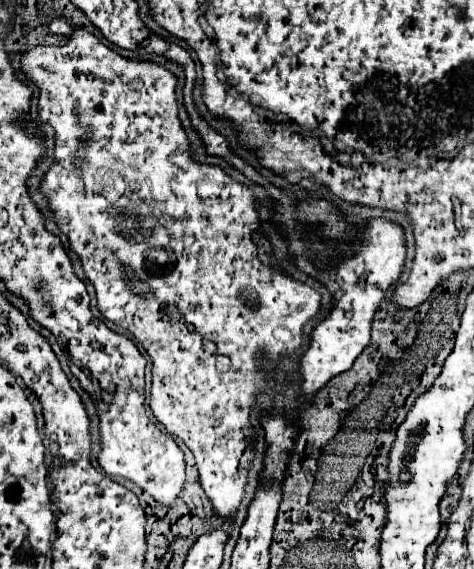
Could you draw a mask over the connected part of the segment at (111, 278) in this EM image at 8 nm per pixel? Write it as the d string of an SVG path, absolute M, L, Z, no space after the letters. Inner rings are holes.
M52 17L48 27L56 35L66 35L70 41L64 47L34 47L32 51L22 55L22 71L26 73L28 79L40 89L40 99L38 99L38 115L40 121L46 125L54 127L56 131L56 165L48 171L48 183L46 185L46 195L50 201L50 207L54 211L54 219L60 227L62 233L66 233L70 241L70 249L82 259L82 267L86 277L94 283L96 287L96 297L98 297L98 309L100 313L108 319L114 321L116 325L122 325L128 329L148 351L158 353L158 357L152 359L152 393L150 393L150 409L154 417L166 427L168 433L180 437L186 447L194 453L196 457L196 467L200 471L200 481L210 497L214 511L222 515L224 519L232 519L236 515L236 509L244 497L244 487L246 487L246 475L248 469L240 469L240 459L244 451L250 447L248 437L244 435L246 429L250 429L250 407L254 403L256 391L265 389L271 385L268 379L268 373L275 369L277 361L282 353L292 353L302 345L302 327L318 313L320 309L320 295L286 275L282 275L278 269L270 265L260 243L262 233L258 231L258 209L252 191L246 185L240 185L238 181L232 181L220 167L216 165L202 165L194 163L188 151L188 137L186 131L182 129L182 123L178 119L178 107L174 99L174 87L176 87L176 77L164 69L158 63L148 63L148 61L126 61L120 57L116 51L108 49L100 39L96 39L92 33L80 27L68 25L62 17ZM258 351L266 353L271 367L267 370L260 369L257 364Z

